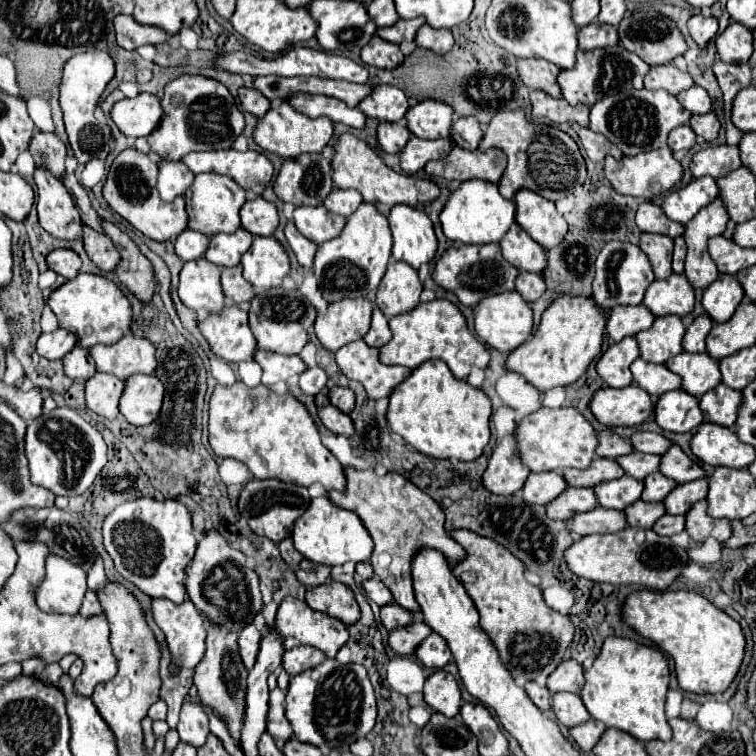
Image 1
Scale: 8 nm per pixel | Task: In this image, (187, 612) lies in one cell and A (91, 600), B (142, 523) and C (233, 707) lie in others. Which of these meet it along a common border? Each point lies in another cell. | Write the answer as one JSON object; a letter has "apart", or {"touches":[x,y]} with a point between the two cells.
{"A":"apart","B":{"touches":[169,600]},"C":{"touches":[205,644]}}

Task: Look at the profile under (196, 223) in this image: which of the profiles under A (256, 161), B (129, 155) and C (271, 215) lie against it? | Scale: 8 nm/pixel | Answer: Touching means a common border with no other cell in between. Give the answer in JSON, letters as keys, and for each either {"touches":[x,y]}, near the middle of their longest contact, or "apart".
{"A":{"touches":[224,175]},"B":{"touches":[186,211]},"C":{"touches":[239,213]}}

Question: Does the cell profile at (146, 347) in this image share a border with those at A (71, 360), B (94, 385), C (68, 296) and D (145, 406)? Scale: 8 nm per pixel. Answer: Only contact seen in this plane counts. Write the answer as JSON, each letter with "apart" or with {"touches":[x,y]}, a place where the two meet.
{"A":{"touches":[93,359]},"B":{"touches":[110,374]},"C":{"touches":[113,342]},"D":{"touches":[139,373]}}

